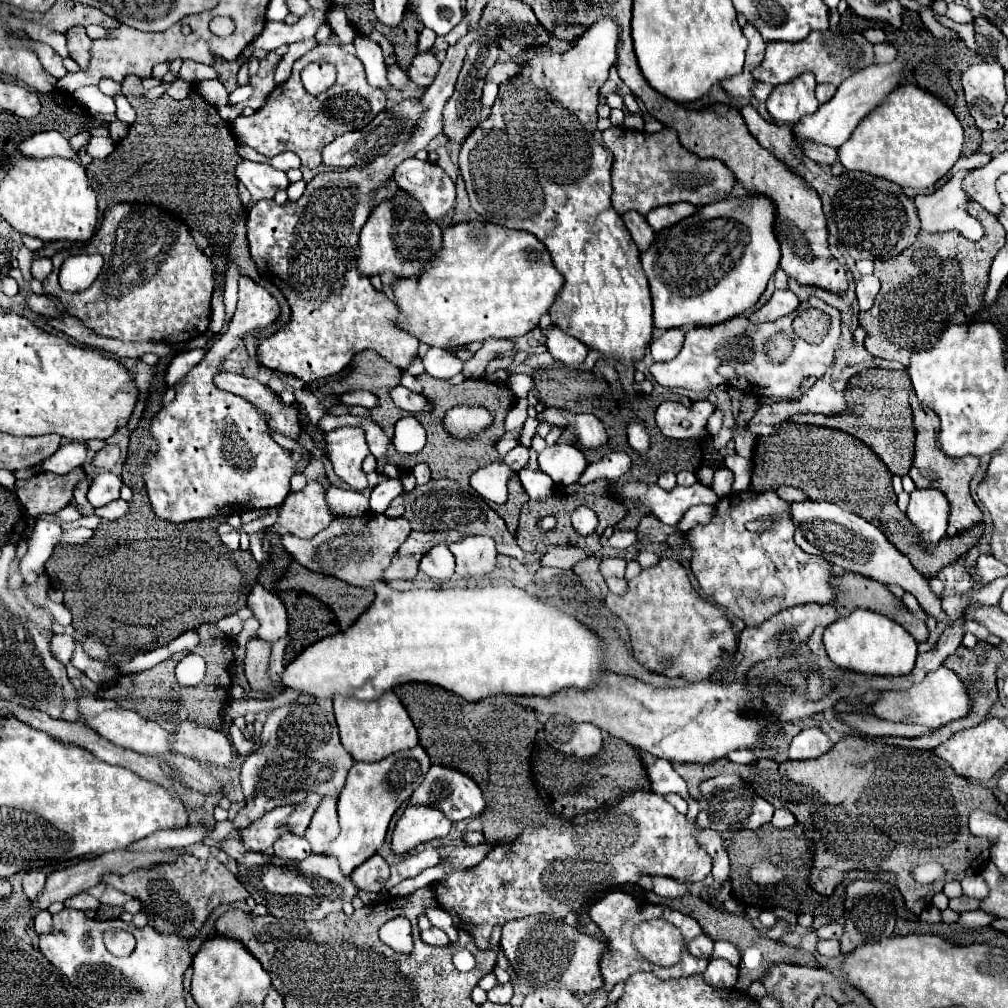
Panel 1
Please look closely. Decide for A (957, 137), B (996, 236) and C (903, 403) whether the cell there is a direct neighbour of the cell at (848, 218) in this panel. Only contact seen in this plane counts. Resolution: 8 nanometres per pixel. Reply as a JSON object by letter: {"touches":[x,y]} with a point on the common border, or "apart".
{"A":{"touches":[877,176]},"B":{"touches":[900,252]},"C":"apart"}

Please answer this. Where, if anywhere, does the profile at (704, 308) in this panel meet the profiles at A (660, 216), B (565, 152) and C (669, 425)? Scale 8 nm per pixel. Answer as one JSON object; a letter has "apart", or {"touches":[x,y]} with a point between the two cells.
{"A":{"touches":[677,222]},"B":{"touches":[649,288]},"C":"apart"}

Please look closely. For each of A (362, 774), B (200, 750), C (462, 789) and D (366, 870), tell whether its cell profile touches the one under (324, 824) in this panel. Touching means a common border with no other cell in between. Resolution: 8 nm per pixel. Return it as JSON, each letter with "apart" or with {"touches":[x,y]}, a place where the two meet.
{"A":{"touches":[338,825]},"B":"apart","C":"apart","D":"apart"}

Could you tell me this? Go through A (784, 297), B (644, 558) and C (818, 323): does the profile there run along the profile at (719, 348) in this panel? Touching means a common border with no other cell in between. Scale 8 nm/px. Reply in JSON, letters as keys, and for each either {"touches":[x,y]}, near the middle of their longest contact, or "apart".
{"A":{"touches":[776,318]},"B":"apart","C":{"touches":[825,333]}}

